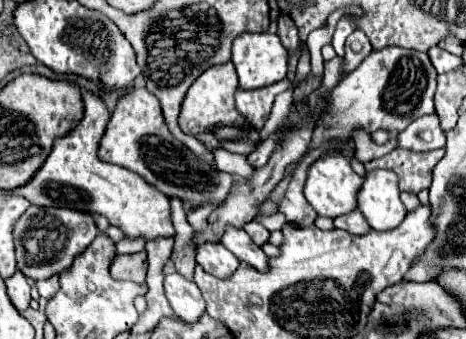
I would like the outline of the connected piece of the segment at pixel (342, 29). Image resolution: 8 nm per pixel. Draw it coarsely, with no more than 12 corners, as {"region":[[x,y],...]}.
{"region":[[348,18],[338,22],[332,46],[344,56],[344,42],[356,28]]}

